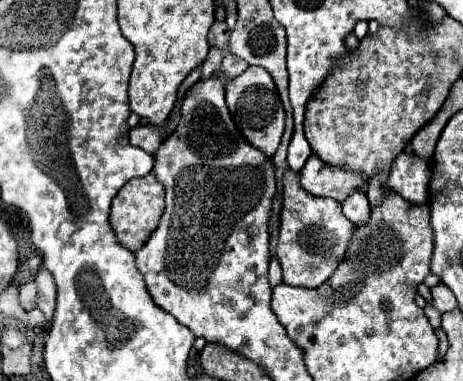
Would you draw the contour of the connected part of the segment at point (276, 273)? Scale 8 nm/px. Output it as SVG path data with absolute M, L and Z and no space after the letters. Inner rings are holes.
M275 257L271 258L269 270L268 270L268 279L271 288L273 289L280 283L282 283L282 270L278 260Z

